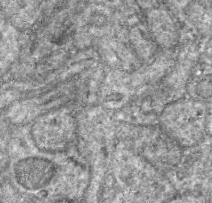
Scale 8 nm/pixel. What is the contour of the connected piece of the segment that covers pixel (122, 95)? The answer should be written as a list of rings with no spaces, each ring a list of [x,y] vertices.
[[[176,48],[159,49],[150,62],[141,64],[141,66],[137,70],[132,72],[127,72],[120,69],[107,70],[104,80],[100,86],[98,104],[100,104],[108,111],[115,112],[131,104],[136,98],[150,98],[143,96],[147,92],[153,92],[156,89],[157,85],[162,81],[162,79],[170,72],[175,64],[175,52]]]

